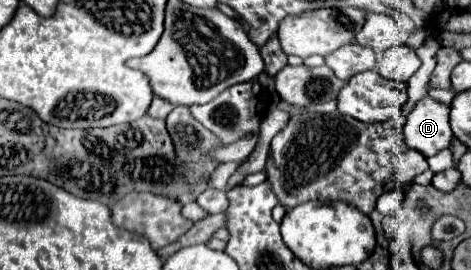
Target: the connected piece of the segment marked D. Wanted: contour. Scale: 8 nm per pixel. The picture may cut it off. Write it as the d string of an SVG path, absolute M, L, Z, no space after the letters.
M425 96L413 106L401 132L409 148L419 150L423 156L433 156L447 148L453 138L449 128L449 108L435 102L431 96Z

